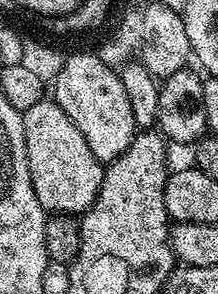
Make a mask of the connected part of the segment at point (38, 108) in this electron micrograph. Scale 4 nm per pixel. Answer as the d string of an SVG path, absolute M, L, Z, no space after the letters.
M46 98L35 102L31 110L23 113L23 134L27 146L27 166L31 170L31 186L35 190L35 198L39 198L42 208L49 214L84 214L95 202L101 189L105 169L102 161L91 154L91 146L79 134L75 122L71 122L68 114L52 99Z

